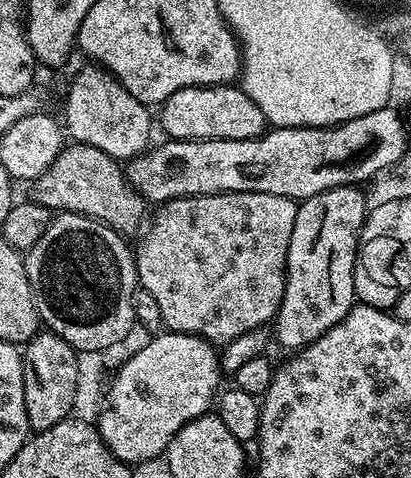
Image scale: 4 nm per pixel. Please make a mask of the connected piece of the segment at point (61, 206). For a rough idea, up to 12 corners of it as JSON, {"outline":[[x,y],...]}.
{"outline":[[63,145],[29,197],[137,235],[148,203],[119,159]]}

